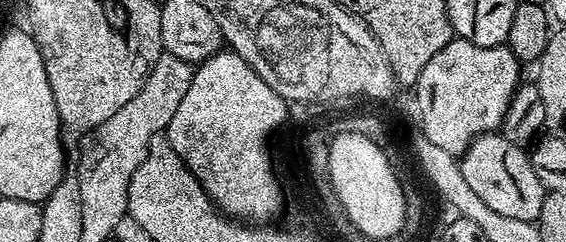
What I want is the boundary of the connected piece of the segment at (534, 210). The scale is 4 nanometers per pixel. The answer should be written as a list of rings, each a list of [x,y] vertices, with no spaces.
[[[501,132],[486,133],[466,148],[466,152],[461,154],[460,164],[464,180],[476,195],[480,195],[480,199],[484,199],[484,203],[488,203],[488,207],[492,207],[492,211],[508,215],[508,219],[537,222],[548,191],[540,179],[536,179],[530,154],[523,146],[512,143]]]

